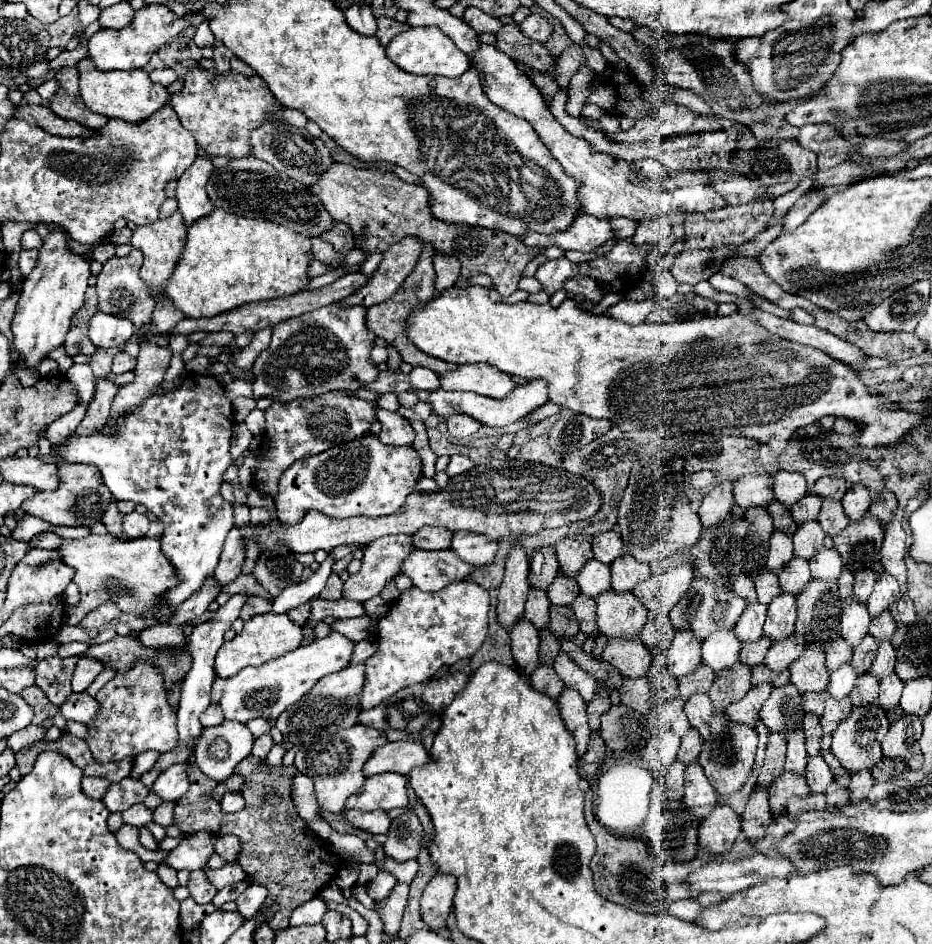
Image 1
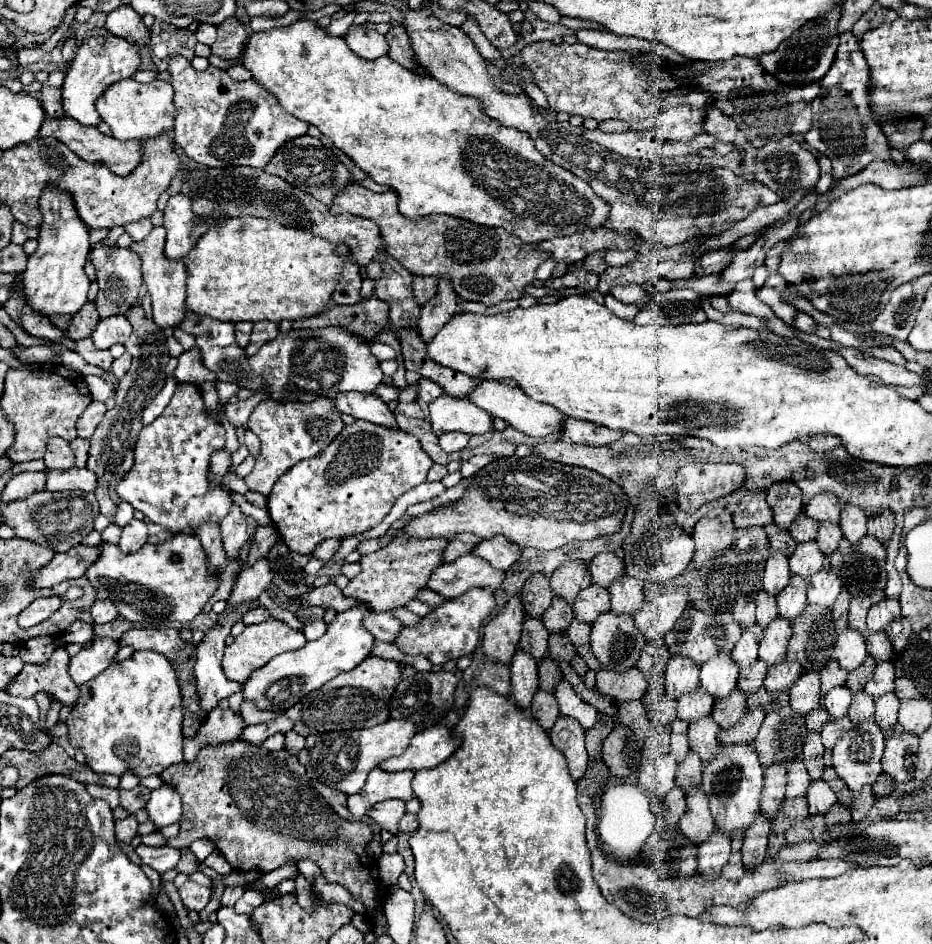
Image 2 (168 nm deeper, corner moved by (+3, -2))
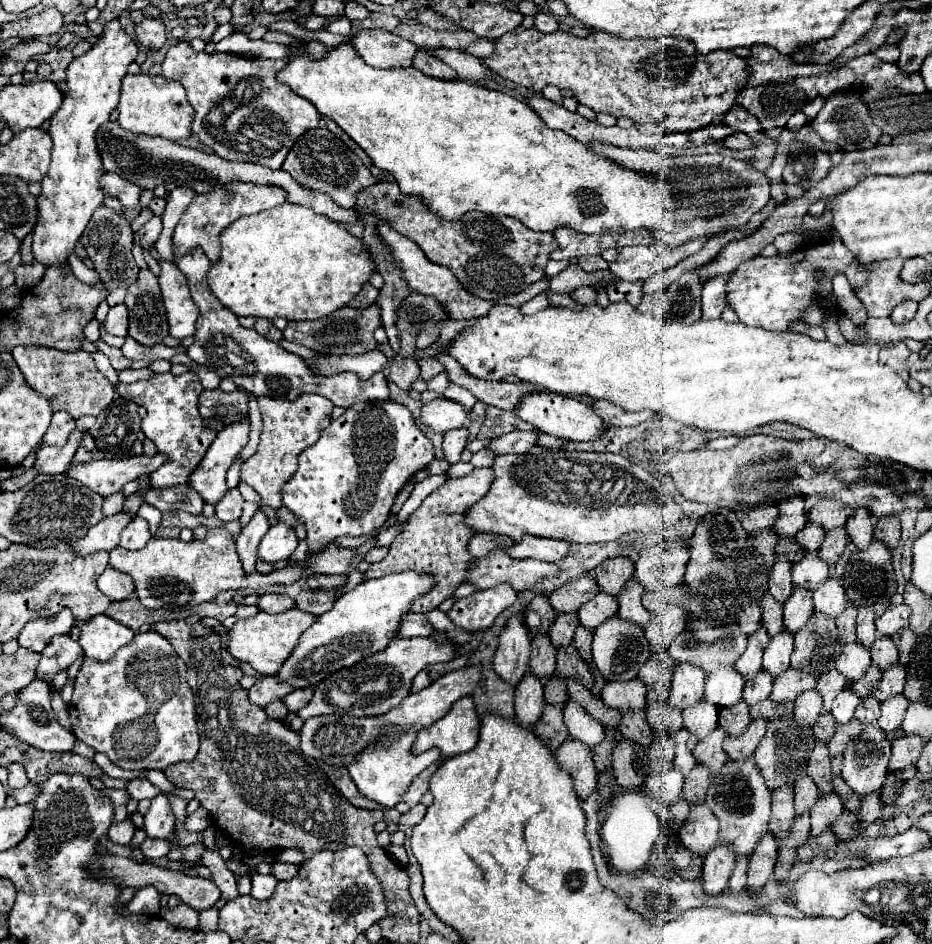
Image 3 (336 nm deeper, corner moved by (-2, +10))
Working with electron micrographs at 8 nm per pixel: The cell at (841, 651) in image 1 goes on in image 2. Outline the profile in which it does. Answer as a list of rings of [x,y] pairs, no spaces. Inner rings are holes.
[[[828,661],[826,667],[820,671],[820,681],[822,681],[822,695],[828,693],[828,689],[836,685],[844,685],[848,671],[840,667],[838,661]]]

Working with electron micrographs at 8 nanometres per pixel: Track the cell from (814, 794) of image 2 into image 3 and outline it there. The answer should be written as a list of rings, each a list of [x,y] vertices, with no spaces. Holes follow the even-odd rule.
[[[837,793],[821,795],[815,809],[811,809],[811,837],[819,837],[831,825],[837,821],[837,817],[843,813],[843,805],[837,797]]]

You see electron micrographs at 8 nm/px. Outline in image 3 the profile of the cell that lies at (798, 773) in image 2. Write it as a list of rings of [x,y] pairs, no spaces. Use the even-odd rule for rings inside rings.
[[[801,775],[801,779],[795,783],[795,813],[809,813],[819,799],[817,785],[811,781],[809,775]]]

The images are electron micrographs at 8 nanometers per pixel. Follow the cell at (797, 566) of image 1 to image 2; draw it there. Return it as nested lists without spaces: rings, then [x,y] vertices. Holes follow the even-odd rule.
[[[790,577],[790,583],[776,595],[778,613],[794,621],[806,605],[806,581],[802,577]]]

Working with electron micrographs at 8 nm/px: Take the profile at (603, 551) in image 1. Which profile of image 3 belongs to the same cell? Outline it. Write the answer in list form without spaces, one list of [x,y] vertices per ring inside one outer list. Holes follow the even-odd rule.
[[[615,557],[601,563],[603,571],[595,571],[595,581],[603,593],[617,597],[623,585],[633,577],[635,565],[627,557]]]

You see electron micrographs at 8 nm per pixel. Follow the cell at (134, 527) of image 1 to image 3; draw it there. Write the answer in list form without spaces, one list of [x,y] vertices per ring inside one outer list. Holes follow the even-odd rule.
[[[135,517],[127,529],[121,533],[121,543],[119,547],[123,549],[143,549],[147,545],[147,541],[151,539],[151,531],[149,531],[149,525],[145,519],[141,517]]]

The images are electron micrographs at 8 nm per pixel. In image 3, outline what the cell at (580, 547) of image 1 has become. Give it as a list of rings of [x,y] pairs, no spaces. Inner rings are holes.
[[[585,573],[585,577],[577,581],[569,581],[569,585],[563,585],[561,591],[555,591],[549,597],[549,603],[557,613],[577,613],[597,593],[599,589],[593,575]]]

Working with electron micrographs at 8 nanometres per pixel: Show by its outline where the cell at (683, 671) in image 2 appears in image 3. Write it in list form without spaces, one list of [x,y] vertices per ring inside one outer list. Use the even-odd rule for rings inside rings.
[[[679,663],[671,685],[671,697],[669,697],[671,707],[681,711],[687,707],[693,707],[703,697],[703,683],[705,683],[703,669]]]

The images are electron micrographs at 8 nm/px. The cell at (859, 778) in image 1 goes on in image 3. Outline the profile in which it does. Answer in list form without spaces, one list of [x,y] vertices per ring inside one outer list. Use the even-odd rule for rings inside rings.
[[[871,793],[869,797],[865,797],[865,801],[861,801],[861,809],[857,813],[859,821],[871,825],[881,817],[881,799],[877,793]]]

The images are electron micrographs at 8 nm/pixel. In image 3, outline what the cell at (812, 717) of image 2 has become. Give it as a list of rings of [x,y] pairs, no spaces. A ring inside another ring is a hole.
[[[823,713],[823,715],[817,719],[817,725],[813,727],[813,733],[815,733],[815,739],[817,739],[817,741],[821,741],[821,743],[827,745],[827,743],[831,741],[833,733],[835,733],[835,721],[833,721],[833,717],[827,715],[827,713]]]

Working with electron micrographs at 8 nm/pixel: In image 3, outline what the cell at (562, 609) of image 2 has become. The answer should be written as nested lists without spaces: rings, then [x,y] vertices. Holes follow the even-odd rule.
[[[557,615],[555,623],[553,623],[551,631],[549,631],[551,643],[553,643],[557,649],[571,645],[577,625],[579,625],[577,615]]]

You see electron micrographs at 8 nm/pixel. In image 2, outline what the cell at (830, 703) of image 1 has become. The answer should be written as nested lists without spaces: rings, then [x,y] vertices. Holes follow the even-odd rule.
[[[848,715],[842,717],[842,719],[830,719],[830,721],[824,725],[822,733],[820,733],[824,747],[826,747],[826,749],[832,749],[832,745],[834,745],[836,739],[840,737],[840,733],[848,731],[850,727],[852,727],[852,721],[850,721]]]

